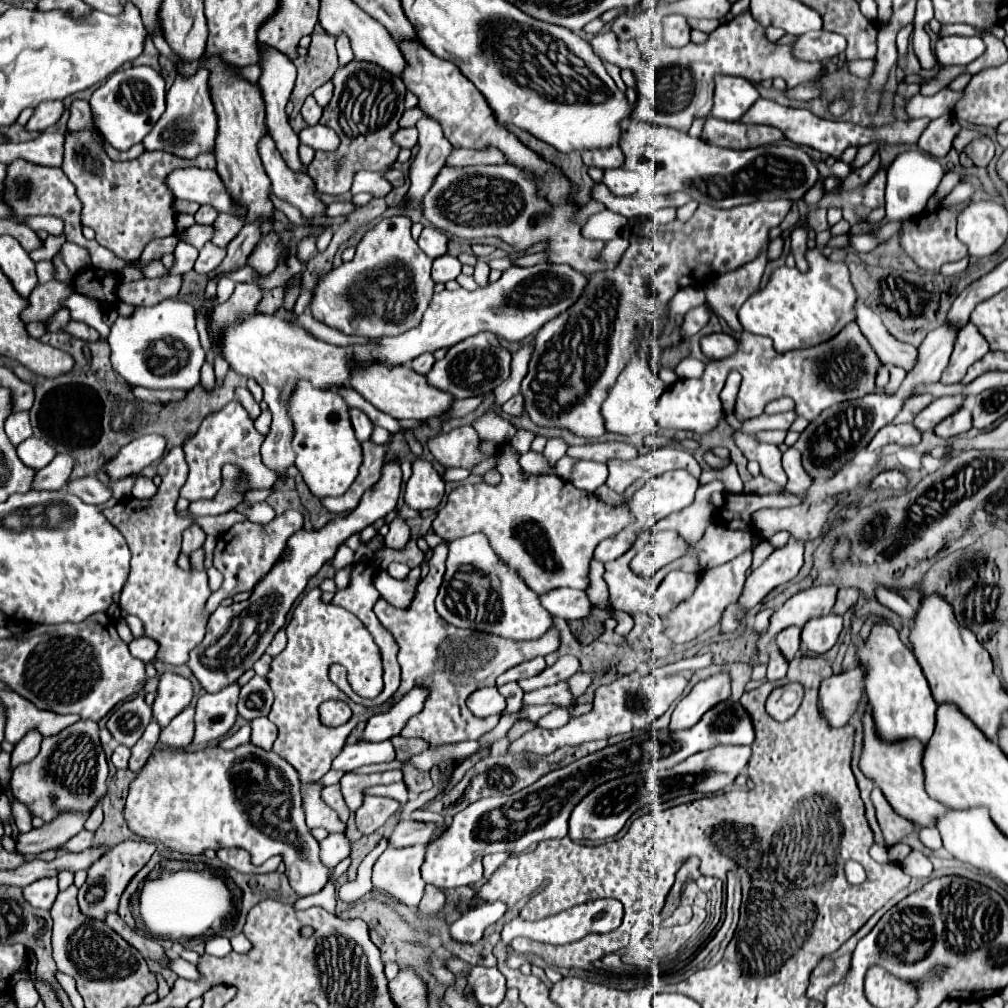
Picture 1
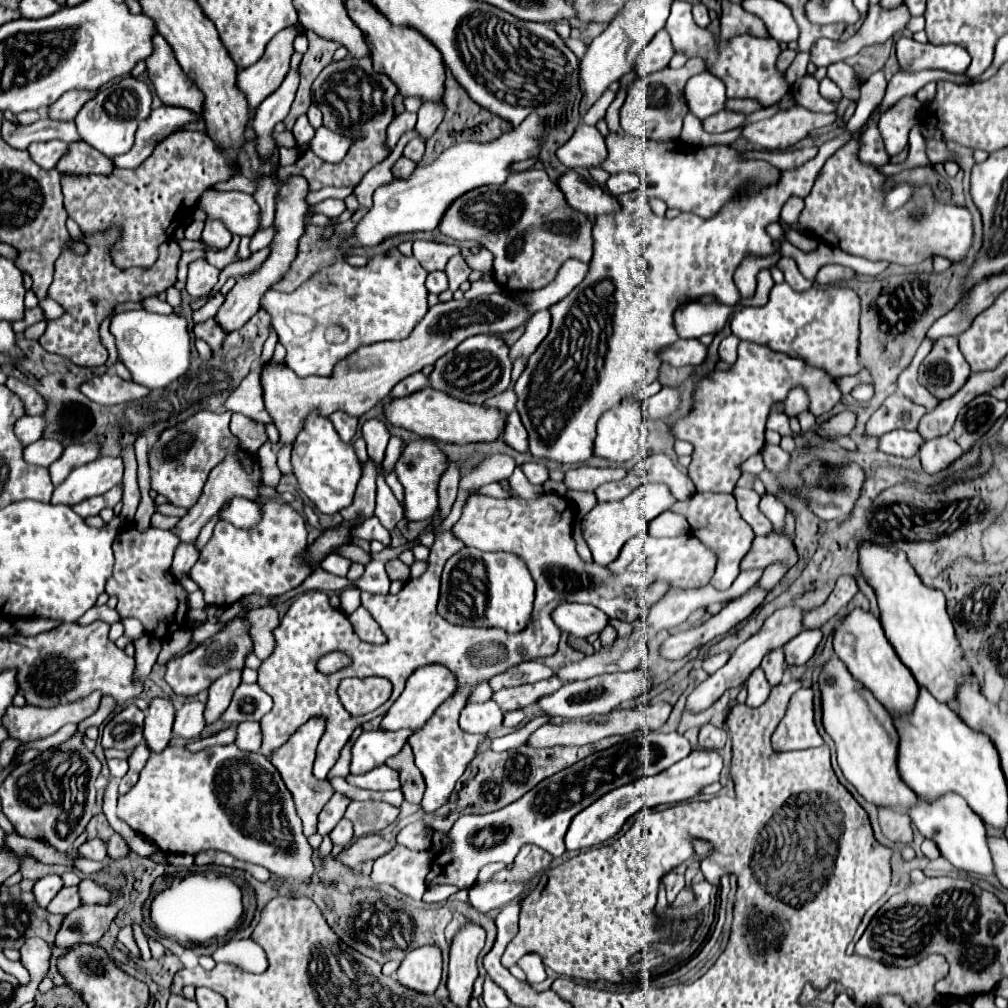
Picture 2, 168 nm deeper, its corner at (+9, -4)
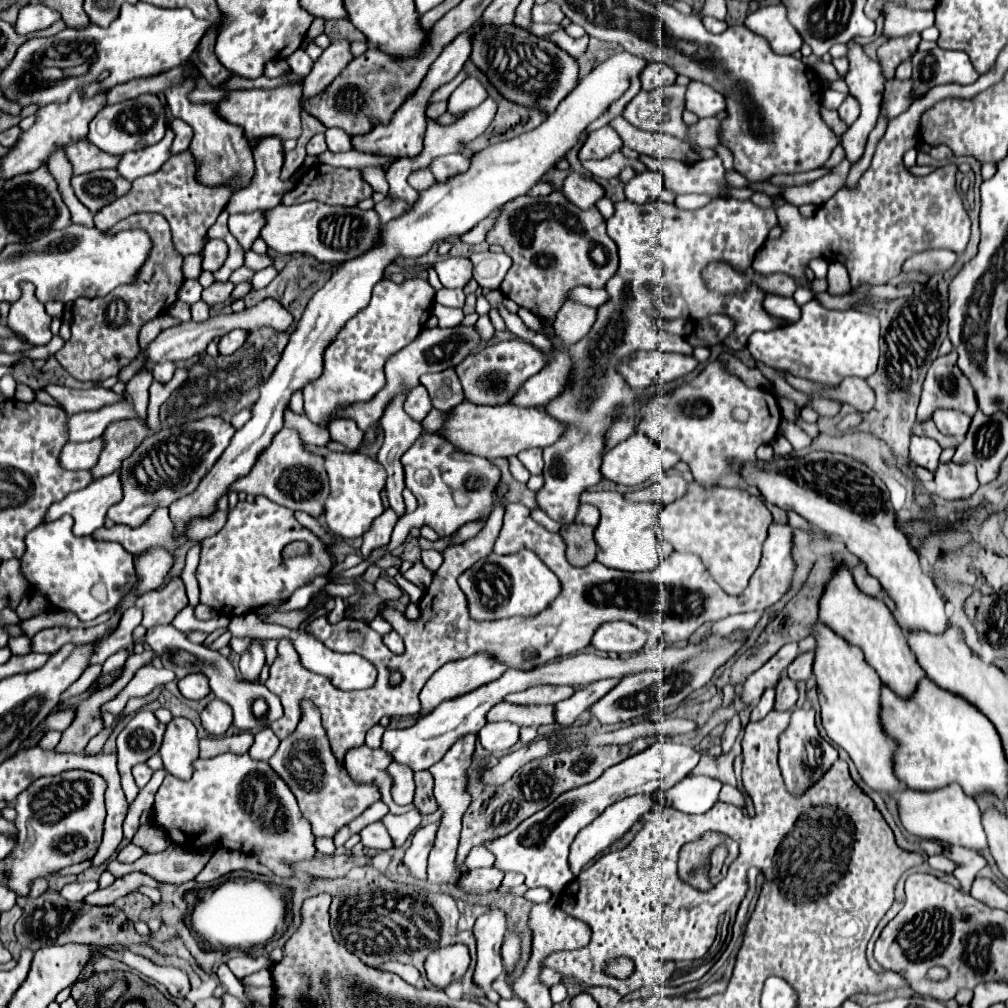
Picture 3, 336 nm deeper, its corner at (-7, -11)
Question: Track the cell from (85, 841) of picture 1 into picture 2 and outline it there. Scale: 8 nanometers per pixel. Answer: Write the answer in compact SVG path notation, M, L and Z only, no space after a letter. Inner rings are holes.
M90 839L78 849L86 859L92 861L102 861L106 857L106 843L102 839Z

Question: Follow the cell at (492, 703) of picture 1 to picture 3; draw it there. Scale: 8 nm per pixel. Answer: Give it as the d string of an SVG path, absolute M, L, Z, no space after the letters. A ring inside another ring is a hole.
M504 720L504 722L486 724L478 732L478 738L480 738L480 744L486 750L490 750L490 752L506 752L518 742L518 736L520 736L518 732L520 732L518 724L512 724L512 722Z

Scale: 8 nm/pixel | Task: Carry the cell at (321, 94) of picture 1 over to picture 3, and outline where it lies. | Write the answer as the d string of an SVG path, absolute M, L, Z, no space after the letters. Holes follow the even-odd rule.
M328 128L326 130L326 144L332 152L348 152L350 150L350 136L344 134L342 128Z

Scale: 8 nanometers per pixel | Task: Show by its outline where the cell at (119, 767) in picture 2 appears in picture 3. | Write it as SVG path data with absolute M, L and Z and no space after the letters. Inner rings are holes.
M138 764L136 768L132 768L132 774L134 774L134 780L138 784L138 788L144 788L152 776L152 770L146 766L146 764Z

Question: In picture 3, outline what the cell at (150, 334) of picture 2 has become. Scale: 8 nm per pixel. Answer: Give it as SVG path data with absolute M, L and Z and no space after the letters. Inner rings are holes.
M166 360L164 364L156 364L156 368L154 368L152 376L154 376L154 380L158 380L158 382L164 382L164 384L166 384L166 382L170 382L170 380L172 380L174 372L176 372L176 362Z

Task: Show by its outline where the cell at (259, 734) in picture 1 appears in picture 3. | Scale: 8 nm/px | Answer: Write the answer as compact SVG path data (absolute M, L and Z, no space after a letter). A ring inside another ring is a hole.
M262 728L256 734L256 740L254 740L252 748L248 750L248 754L254 760L270 760L270 756L276 752L278 744L280 744L280 740L276 738L276 734L270 728Z

